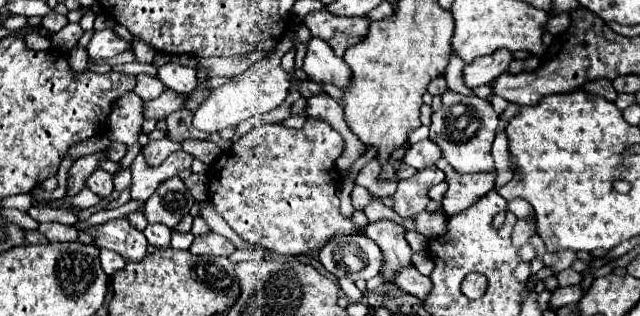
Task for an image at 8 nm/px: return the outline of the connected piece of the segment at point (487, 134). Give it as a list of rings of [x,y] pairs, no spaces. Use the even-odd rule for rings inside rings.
[[[447,90],[443,94],[441,108],[433,114],[429,140],[439,146],[441,156],[447,162],[451,162],[451,166],[459,174],[469,174],[469,172],[495,172],[495,164],[493,164],[493,156],[491,156],[491,144],[493,144],[493,138],[495,138],[497,122],[499,122],[499,116],[493,110],[493,106],[491,106],[489,100],[481,100],[477,96],[463,96],[463,94],[457,94],[457,92]],[[459,108],[471,108],[475,112],[473,120],[477,120],[479,126],[477,126],[477,132],[471,138],[467,138],[465,136],[465,130],[459,130],[459,126],[457,126],[457,118],[461,114]]]

